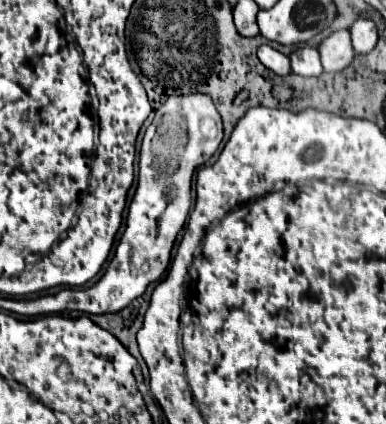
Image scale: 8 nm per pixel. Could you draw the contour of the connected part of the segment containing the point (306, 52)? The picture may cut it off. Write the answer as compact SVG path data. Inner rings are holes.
M300 47L298 51L294 51L290 55L290 61L292 61L292 71L296 75L302 75L302 77L316 77L316 75L322 75L322 61L320 61L320 55L314 47Z

